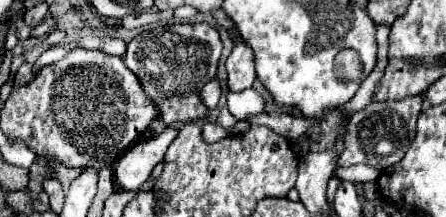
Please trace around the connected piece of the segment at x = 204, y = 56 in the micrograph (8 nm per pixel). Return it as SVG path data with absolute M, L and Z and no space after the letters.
M175 23L141 31L129 45L123 63L139 77L143 89L161 107L163 121L189 123L207 117L207 107L199 99L199 89L215 79L221 57L219 31L209 23Z

